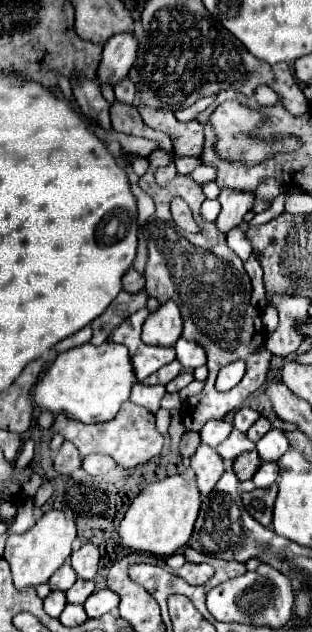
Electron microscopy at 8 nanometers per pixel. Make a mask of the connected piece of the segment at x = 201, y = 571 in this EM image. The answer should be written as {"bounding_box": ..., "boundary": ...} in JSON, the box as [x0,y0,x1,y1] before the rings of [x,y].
{"bounding_box":[175,563,213,585],"boundary":[[[185,563],[181,569],[175,571],[179,577],[183,577],[185,581],[192,585],[203,585],[205,581],[209,581],[209,577],[213,575],[213,567],[211,565],[193,565],[193,563]]]}

